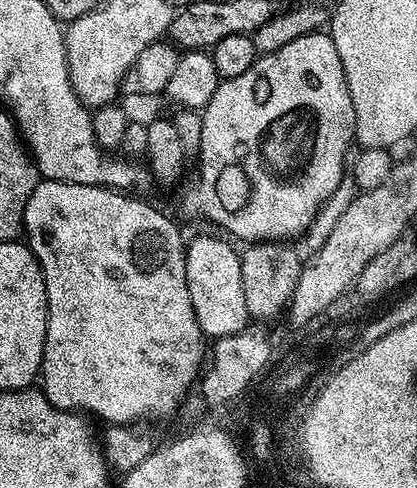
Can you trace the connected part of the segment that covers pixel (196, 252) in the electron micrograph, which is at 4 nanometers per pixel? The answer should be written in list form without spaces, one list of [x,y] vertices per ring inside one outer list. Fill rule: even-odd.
[[[203,234],[186,243],[187,259],[185,260],[185,280],[189,284],[189,300],[193,300],[193,312],[197,316],[197,324],[203,329],[208,339],[233,336],[246,330],[249,325],[249,315],[245,304],[245,288],[241,288],[240,251],[230,246],[232,243],[226,237],[214,238],[211,234]]]

